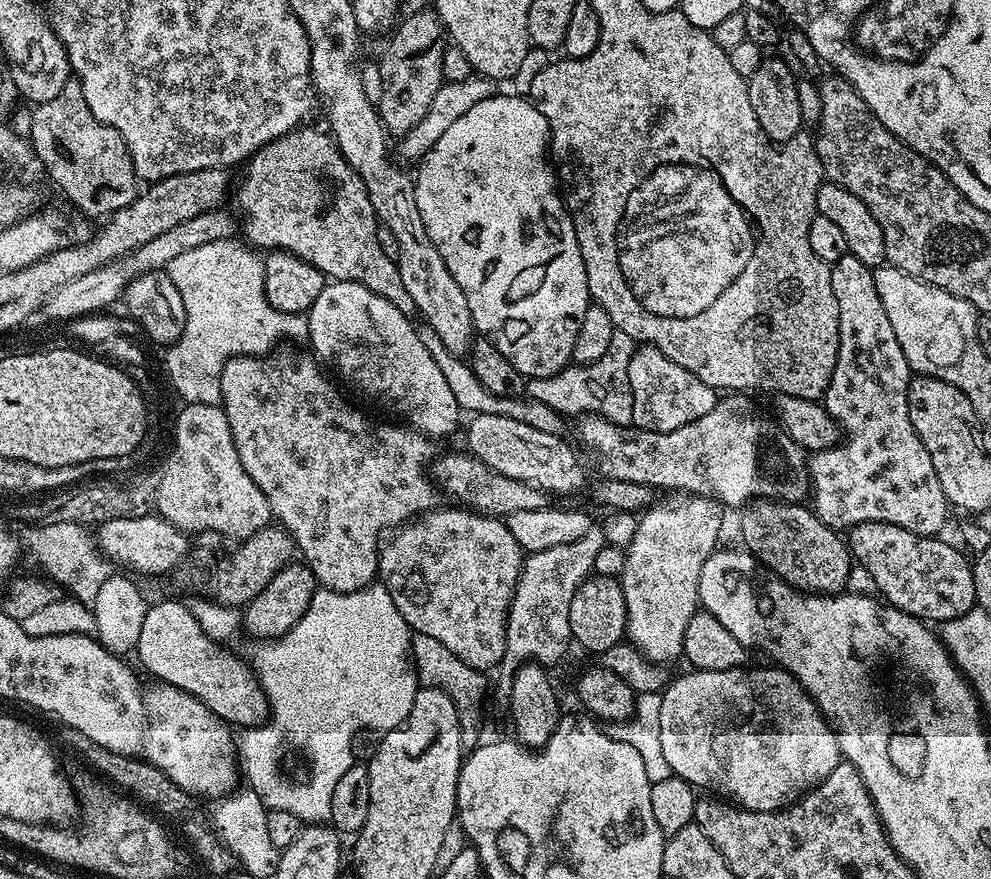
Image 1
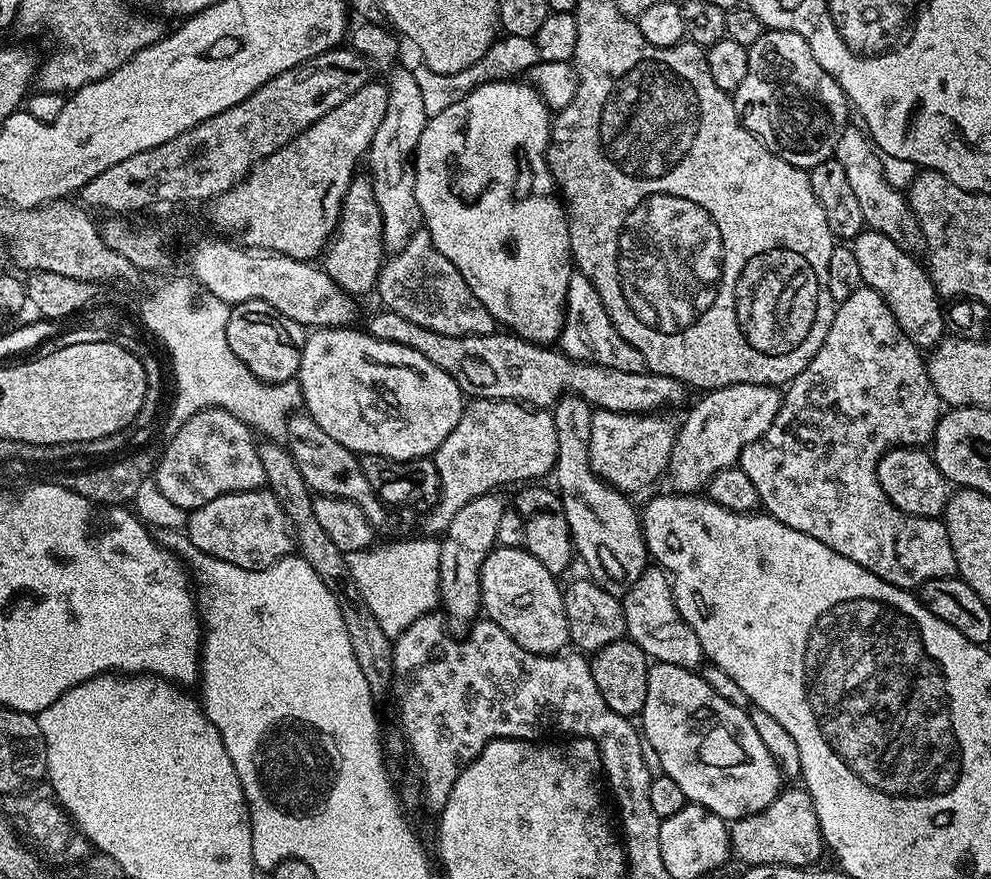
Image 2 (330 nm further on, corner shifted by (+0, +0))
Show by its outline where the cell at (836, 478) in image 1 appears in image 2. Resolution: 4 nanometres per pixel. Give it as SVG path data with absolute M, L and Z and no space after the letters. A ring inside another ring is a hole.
M861 286L858 290L854 290L854 294L850 294L850 298L837 303L832 325L826 334L826 342L820 347L818 354L814 354L814 358L806 366L806 370L802 370L802 374L798 374L792 379L791 384L787 385L780 402L780 409L770 430L766 430L762 439L755 440L753 444L747 444L744 447L738 466L744 471L746 478L750 478L750 482L754 482L754 490L758 490L758 498L767 515L773 516L778 522L782 522L802 534L810 534L810 538L818 538L818 542L830 546L830 550L842 554L842 558L850 558L850 562L858 562L858 566L870 570L878 578L905 590L916 590L927 580L937 580L943 576L953 575L956 572L956 555L950 546L950 538L943 519L931 520L930 518L908 516L902 510L894 507L886 498L886 494L878 482L876 467L879 466L880 459L888 453L890 448L901 446L914 448L927 445L936 432L941 415L942 401L930 382L928 366L921 349L917 348L914 342L910 342L910 338L906 338L902 326L898 326L890 306L886 306L883 298L874 289Z

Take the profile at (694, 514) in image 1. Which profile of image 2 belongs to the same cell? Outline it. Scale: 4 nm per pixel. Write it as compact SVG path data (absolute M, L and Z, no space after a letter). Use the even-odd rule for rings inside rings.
M731 384L725 388L714 388L703 393L704 396L688 412L684 424L679 425L676 441L668 459L667 479L672 479L672 484L677 493L696 494L707 489L708 481L722 470L733 467L739 461L742 450L747 444L760 440L770 430L774 418L780 409L782 392L779 387L770 384Z

